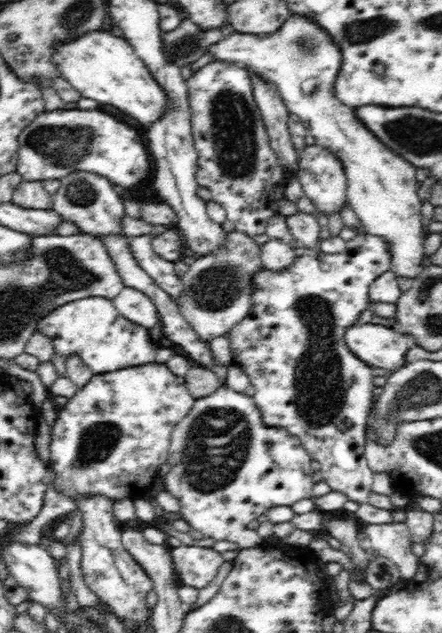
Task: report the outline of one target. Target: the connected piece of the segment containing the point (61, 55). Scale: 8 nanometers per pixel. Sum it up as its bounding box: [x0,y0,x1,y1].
[53,30,165,125]

